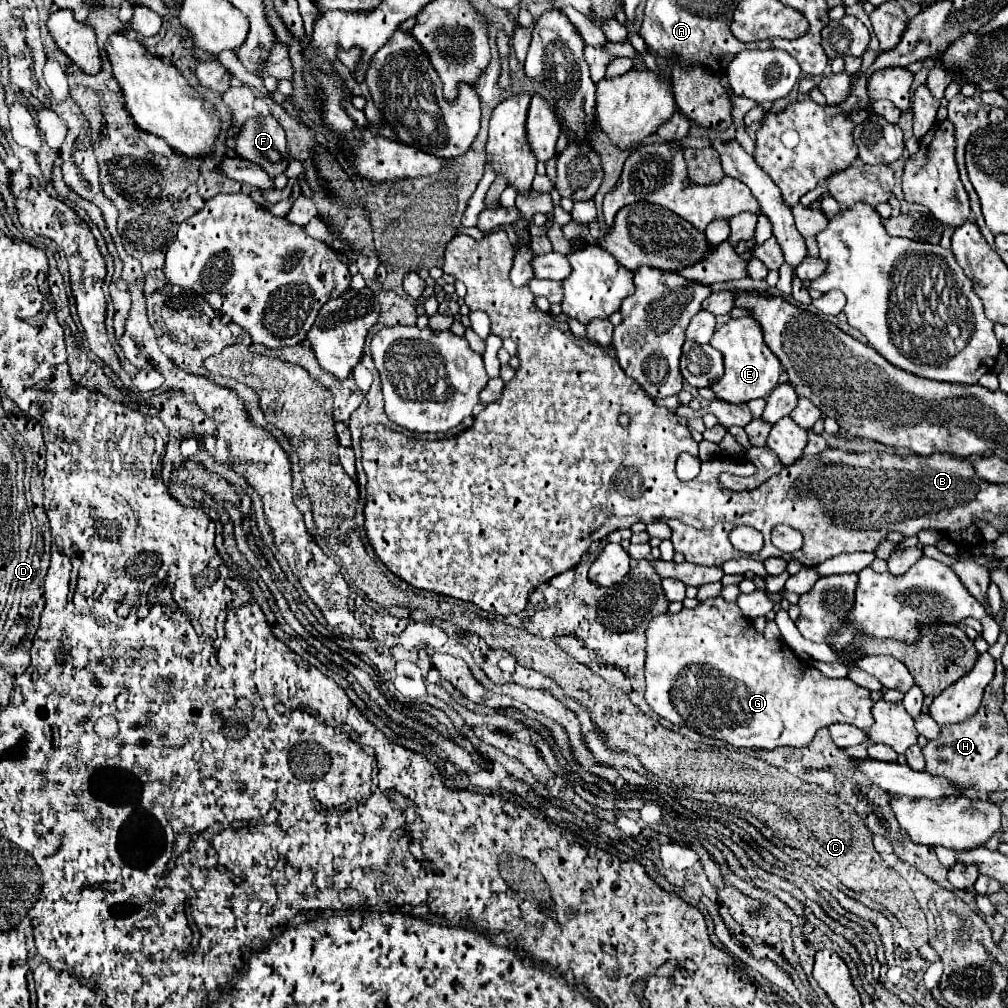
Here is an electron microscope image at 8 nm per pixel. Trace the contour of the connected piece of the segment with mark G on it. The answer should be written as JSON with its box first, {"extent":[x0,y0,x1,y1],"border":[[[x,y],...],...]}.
{"extent":[645,597,873,747],"border":[[[723,597],[707,599],[695,609],[681,609],[675,615],[663,613],[651,619],[647,627],[645,679],[645,699],[659,717],[671,721],[673,725],[695,729],[701,735],[723,739],[733,747],[805,747],[813,741],[819,729],[833,723],[851,723],[863,729],[873,725],[873,699],[867,689],[855,685],[847,677],[829,679],[813,665],[793,655],[793,651],[783,641],[767,641],[741,613],[739,605],[729,603]]]}

